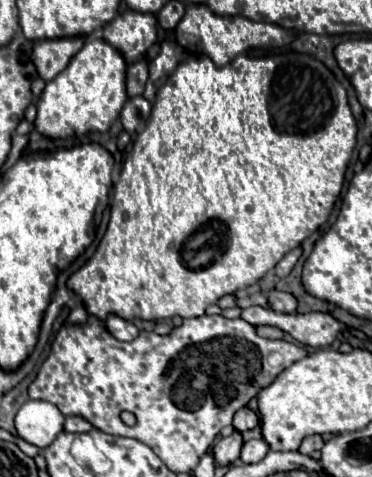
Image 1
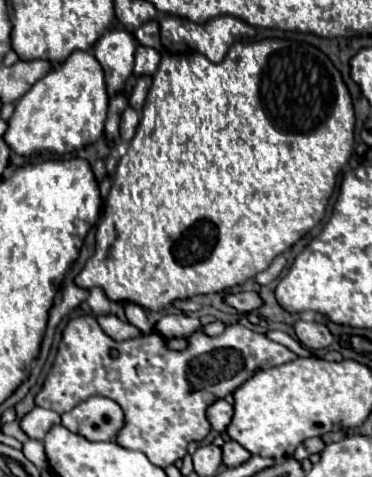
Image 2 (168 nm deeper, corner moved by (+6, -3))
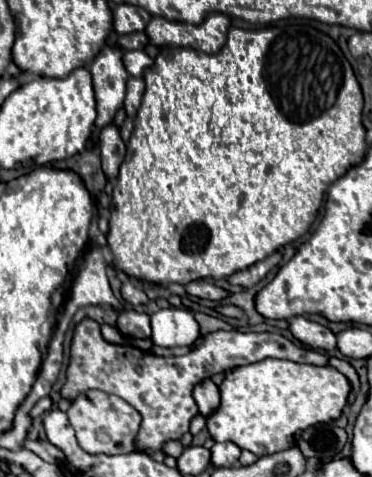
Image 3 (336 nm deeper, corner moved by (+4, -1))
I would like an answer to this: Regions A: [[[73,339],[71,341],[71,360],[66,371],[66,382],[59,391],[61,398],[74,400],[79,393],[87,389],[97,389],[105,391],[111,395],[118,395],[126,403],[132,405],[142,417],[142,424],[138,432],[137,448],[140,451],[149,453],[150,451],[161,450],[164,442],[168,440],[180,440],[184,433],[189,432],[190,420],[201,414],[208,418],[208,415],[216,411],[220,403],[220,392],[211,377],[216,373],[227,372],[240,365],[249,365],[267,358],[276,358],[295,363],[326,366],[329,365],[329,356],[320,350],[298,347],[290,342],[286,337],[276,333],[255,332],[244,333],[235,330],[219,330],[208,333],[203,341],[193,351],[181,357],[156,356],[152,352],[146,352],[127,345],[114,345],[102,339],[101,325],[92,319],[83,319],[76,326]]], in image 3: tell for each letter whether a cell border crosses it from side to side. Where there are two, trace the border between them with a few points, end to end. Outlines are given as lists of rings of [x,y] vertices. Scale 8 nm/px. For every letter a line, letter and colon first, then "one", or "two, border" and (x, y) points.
A: two, border (210, 378), (203, 378), (191, 389), (191, 397), (199, 413)

